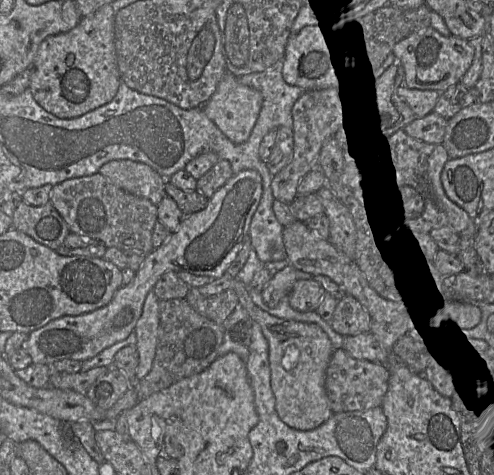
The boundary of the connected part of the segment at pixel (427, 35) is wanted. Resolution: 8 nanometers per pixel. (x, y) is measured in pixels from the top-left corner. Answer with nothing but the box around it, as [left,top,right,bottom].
[392,26,474,92]

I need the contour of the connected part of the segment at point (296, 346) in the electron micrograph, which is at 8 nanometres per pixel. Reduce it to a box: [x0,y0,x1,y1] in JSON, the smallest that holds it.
[197,278,334,431]

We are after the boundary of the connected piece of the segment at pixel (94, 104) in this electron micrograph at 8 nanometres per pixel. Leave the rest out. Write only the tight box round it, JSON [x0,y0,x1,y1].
[30,4,121,118]

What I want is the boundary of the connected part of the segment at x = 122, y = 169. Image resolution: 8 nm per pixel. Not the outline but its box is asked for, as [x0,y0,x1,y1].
[99,160,166,205]

